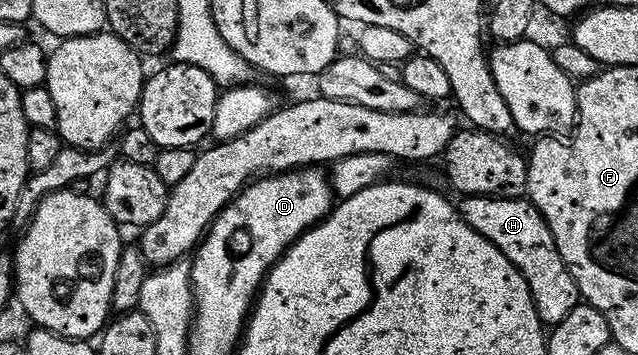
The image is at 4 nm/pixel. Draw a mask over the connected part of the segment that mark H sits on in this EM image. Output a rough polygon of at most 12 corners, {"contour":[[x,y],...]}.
{"contour":[[460,196],[462,219],[526,278],[541,321],[580,291],[532,201]]}

